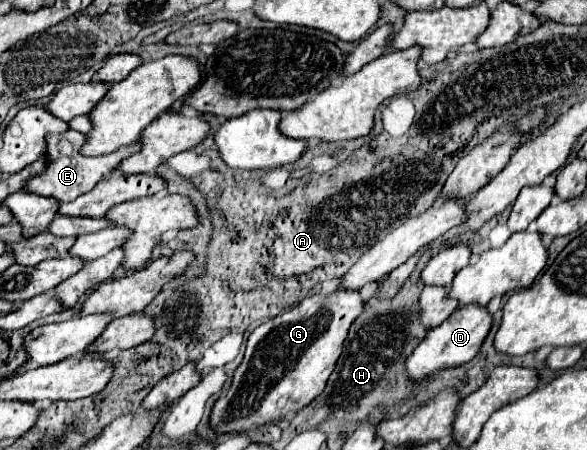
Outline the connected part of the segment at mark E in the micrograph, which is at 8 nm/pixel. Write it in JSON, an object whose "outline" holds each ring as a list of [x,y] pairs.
{"outline":[[[69,129],[61,135],[47,135],[45,143],[47,143],[47,153],[45,153],[47,155],[47,169],[45,169],[45,173],[29,179],[23,187],[23,191],[43,195],[43,197],[53,197],[57,201],[71,201],[71,199],[77,199],[79,195],[91,191],[91,187],[95,187],[97,181],[101,181],[111,171],[115,171],[117,163],[121,163],[127,155],[131,155],[139,149],[139,143],[135,143],[135,145],[121,147],[121,149],[107,153],[107,155],[81,157],[79,147],[83,145],[83,133],[73,131],[73,129]]]}

